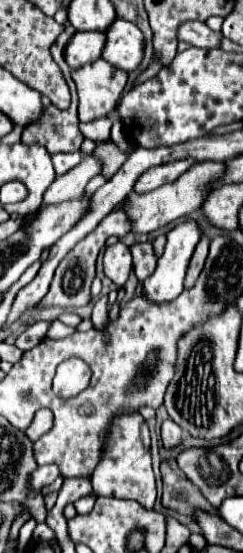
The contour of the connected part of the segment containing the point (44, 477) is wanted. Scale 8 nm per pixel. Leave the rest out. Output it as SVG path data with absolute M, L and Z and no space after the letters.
M44 465L44 467L36 467L36 471L30 473L30 479L28 479L28 485L30 485L30 491L32 493L40 493L44 487L48 487L56 475L58 475L58 467L56 465Z

